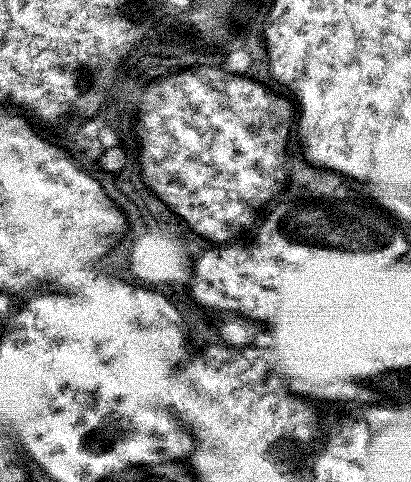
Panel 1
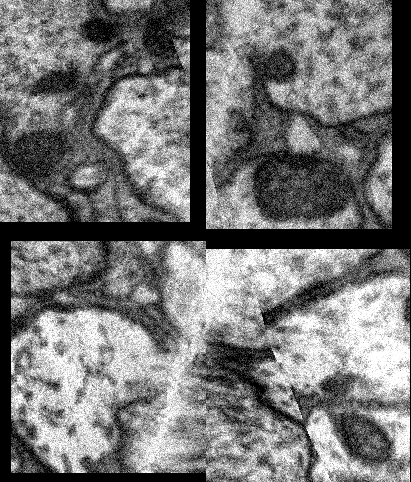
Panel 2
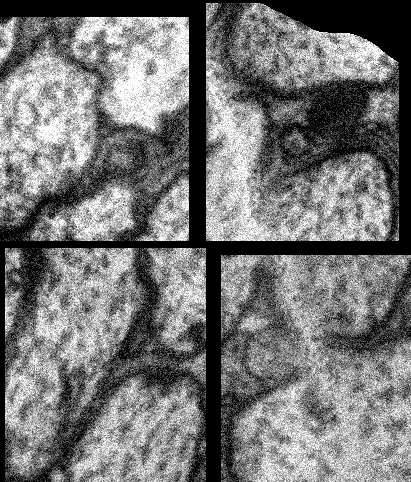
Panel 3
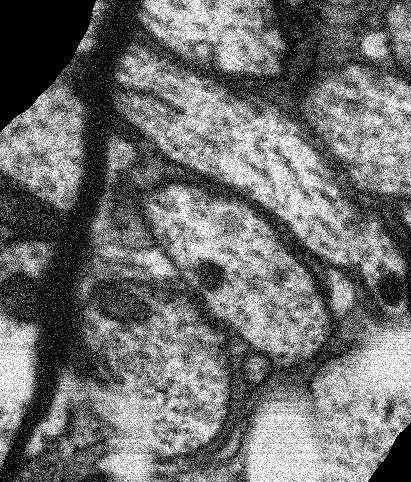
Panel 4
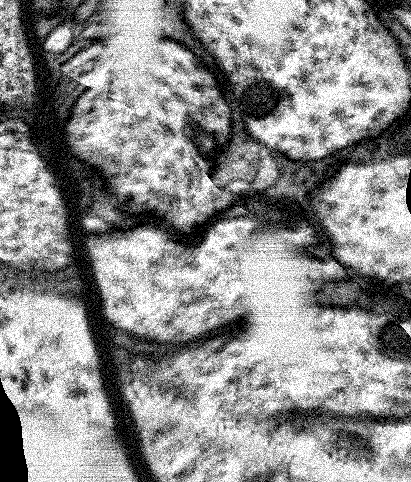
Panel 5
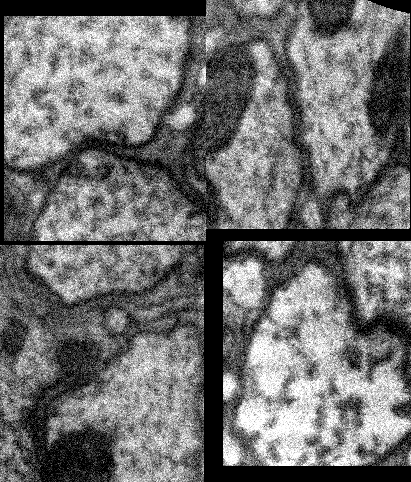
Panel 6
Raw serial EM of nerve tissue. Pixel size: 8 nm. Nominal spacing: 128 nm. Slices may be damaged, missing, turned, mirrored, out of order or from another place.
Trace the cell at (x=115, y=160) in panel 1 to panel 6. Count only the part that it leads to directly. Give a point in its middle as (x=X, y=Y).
(x=117, y=320)

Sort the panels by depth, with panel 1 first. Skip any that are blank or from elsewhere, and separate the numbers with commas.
1, 6, 2, 5, 3, 4

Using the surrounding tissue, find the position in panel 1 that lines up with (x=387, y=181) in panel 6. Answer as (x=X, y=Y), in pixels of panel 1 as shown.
(x=274, y=407)

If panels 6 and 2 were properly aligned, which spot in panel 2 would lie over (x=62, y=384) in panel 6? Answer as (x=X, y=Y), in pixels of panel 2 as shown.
(x=19, y=142)

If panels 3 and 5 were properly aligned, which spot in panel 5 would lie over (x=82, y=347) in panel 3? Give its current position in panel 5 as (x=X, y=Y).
(x=325, y=344)

